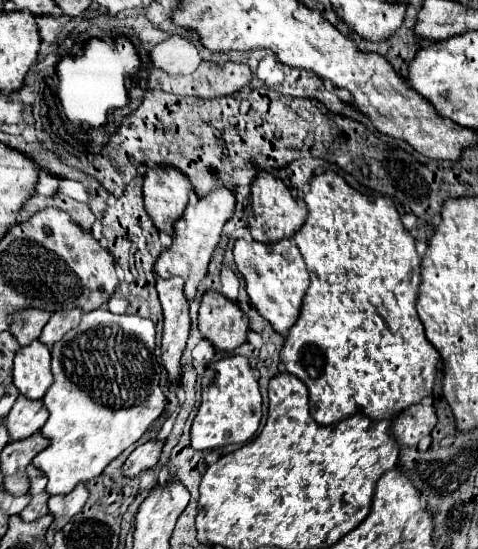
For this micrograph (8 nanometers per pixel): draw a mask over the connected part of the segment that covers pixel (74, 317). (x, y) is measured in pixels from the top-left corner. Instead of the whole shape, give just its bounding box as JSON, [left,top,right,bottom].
[40,309,82,347]

